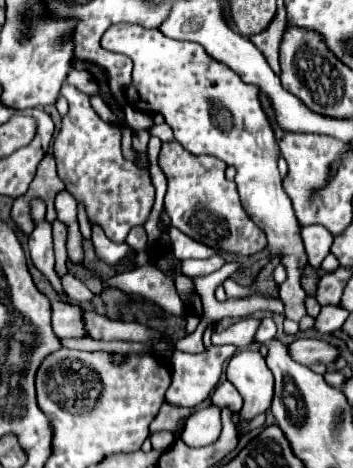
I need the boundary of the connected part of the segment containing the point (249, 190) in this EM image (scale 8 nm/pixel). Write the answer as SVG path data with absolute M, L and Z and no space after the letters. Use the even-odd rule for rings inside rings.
M115 24L109 28L101 46L109 52L127 54L133 60L133 80L125 88L125 102L145 114L161 114L175 132L179 144L193 154L211 154L225 164L235 166L235 184L241 196L241 204L251 220L267 234L271 252L281 252L287 268L287 280L281 284L281 302L285 304L285 316L299 322L305 316L303 300L307 298L299 278L301 268L307 262L307 254L301 242L301 226L297 222L293 204L283 190L277 170L279 146L271 122L261 106L259 88L245 84L231 68L213 60L197 44L181 44L161 36L157 30L147 30L135 24ZM217 110L231 114L231 128L221 130Z

